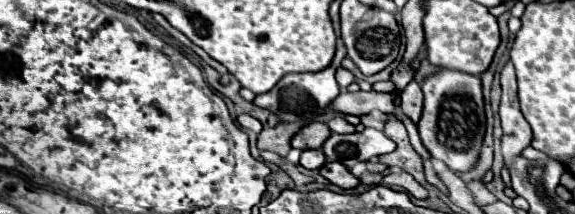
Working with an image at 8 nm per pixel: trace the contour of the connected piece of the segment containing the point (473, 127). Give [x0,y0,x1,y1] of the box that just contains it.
[417,69,485,173]

